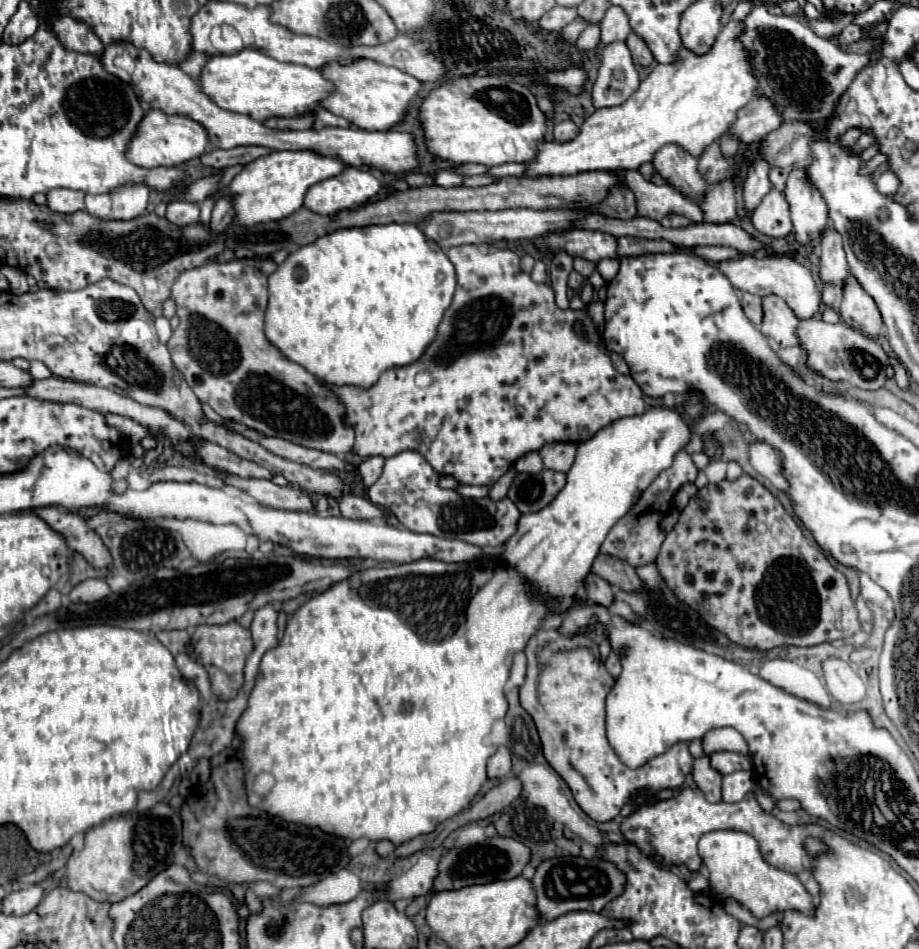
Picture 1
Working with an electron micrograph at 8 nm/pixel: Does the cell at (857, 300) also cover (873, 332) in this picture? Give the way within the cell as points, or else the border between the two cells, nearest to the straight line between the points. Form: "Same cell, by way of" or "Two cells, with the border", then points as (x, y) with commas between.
Same cell, by way of (870, 309)

